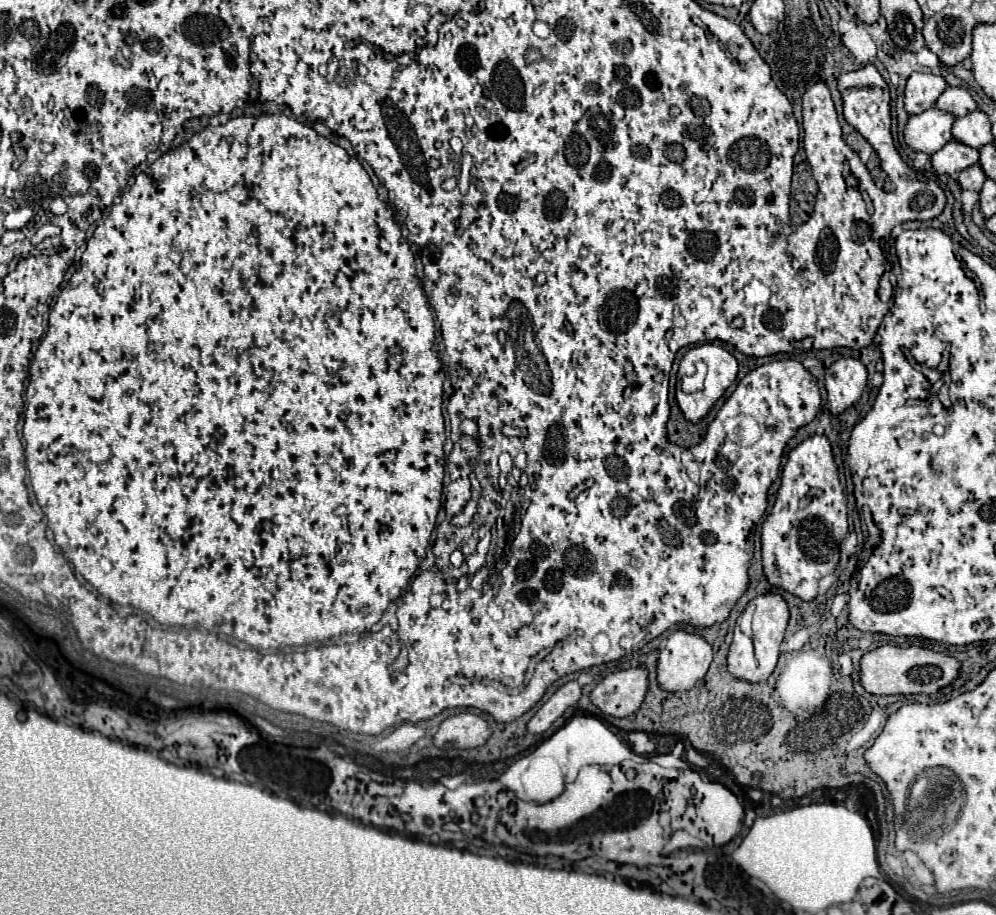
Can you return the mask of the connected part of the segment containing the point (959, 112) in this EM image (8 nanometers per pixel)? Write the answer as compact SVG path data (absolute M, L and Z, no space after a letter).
M959 86L947 88L939 96L939 100L935 102L935 106L941 108L941 110L945 110L945 112L951 112L953 116L965 116L965 114L977 110L977 104L975 104L973 96L965 88L959 88Z

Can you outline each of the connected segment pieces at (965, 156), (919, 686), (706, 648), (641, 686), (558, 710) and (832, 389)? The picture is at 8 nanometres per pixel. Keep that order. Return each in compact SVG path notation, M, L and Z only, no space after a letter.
M957 140L947 142L939 152L931 156L933 168L939 174L949 174L949 176L973 166L977 160L979 160L979 150Z
M881 646L861 658L861 686L869 694L937 694L949 686L961 672L961 662L921 646Z
M675 630L659 654L657 680L669 692L687 690L705 676L713 660L711 644L693 632Z
M643 664L605 676L591 692L591 702L605 714L625 718L639 710L649 690L649 672Z
M577 680L567 682L565 686L561 686L539 710L537 714L529 720L527 730L533 734L543 734L545 730L551 728L551 724L573 704L577 704L577 700L581 698L581 686Z
M839 358L825 372L827 404L831 414L841 414L853 406L867 386L867 370L857 358Z

